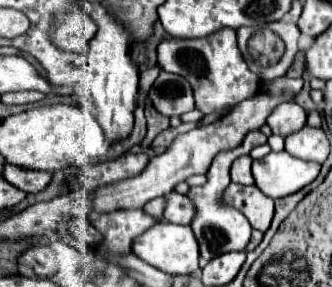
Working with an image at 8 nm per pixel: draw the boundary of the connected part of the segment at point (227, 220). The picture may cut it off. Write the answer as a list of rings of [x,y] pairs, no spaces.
[[[249,131],[247,137],[243,139],[243,143],[231,151],[221,151],[213,163],[211,169],[207,171],[207,183],[203,187],[191,187],[189,197],[193,199],[193,203],[197,205],[197,215],[191,223],[191,229],[199,241],[199,251],[201,251],[201,267],[211,261],[217,253],[229,253],[229,251],[241,251],[247,247],[249,237],[251,237],[251,225],[247,221],[247,217],[243,213],[239,213],[237,209],[233,209],[231,205],[227,205],[223,201],[223,193],[229,187],[231,179],[229,179],[229,169],[233,165],[233,161],[241,155],[249,155],[249,151],[261,143],[267,143],[267,137],[261,131]]]

